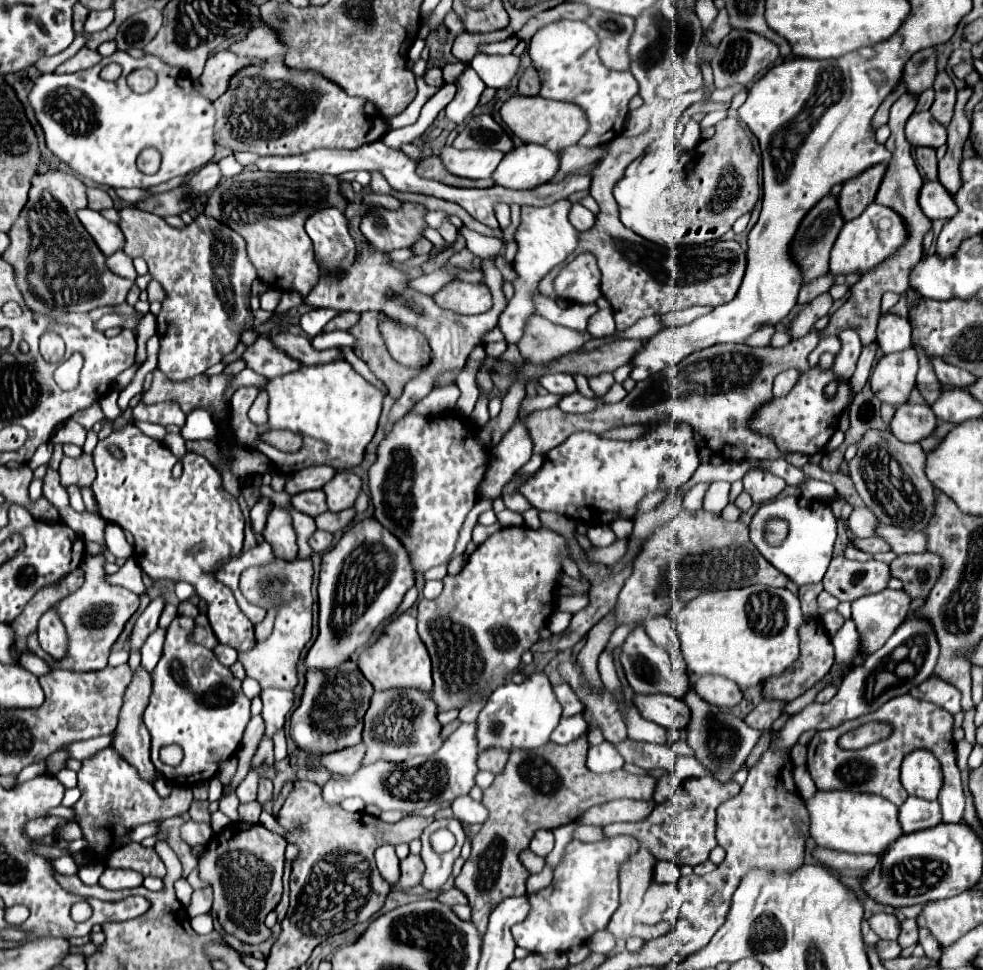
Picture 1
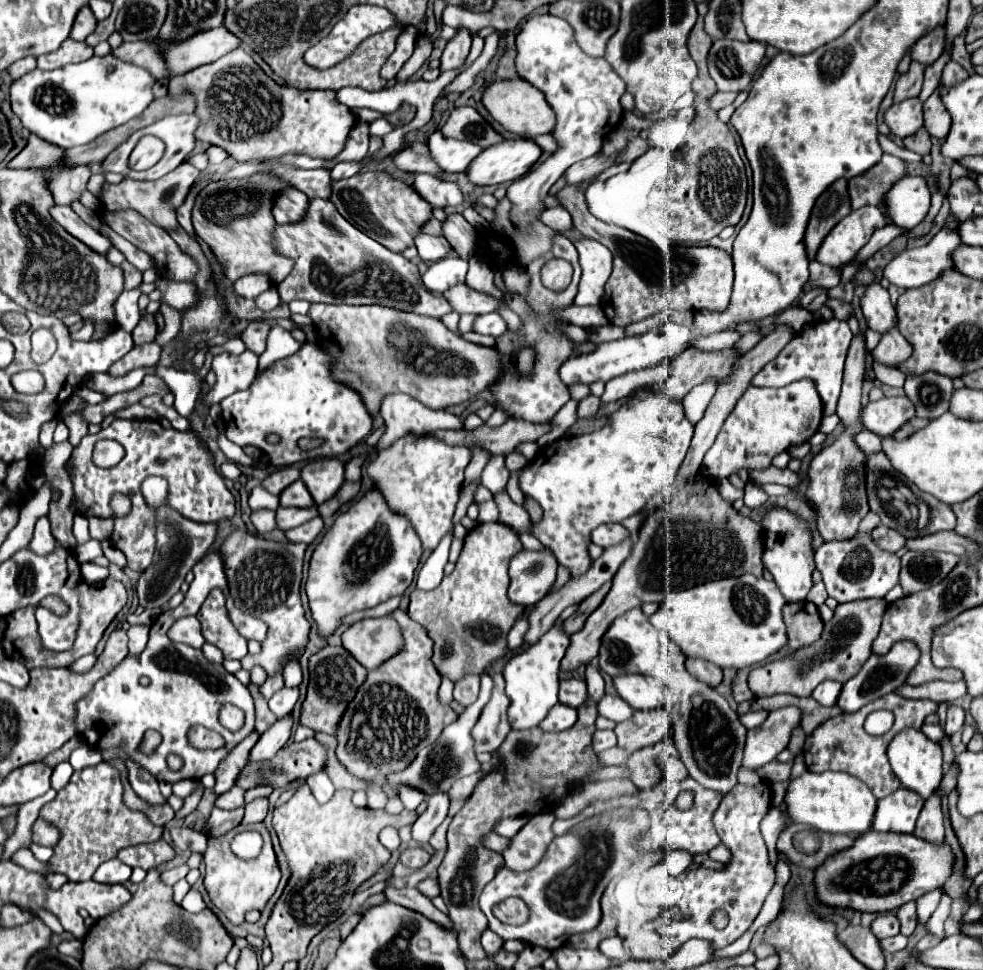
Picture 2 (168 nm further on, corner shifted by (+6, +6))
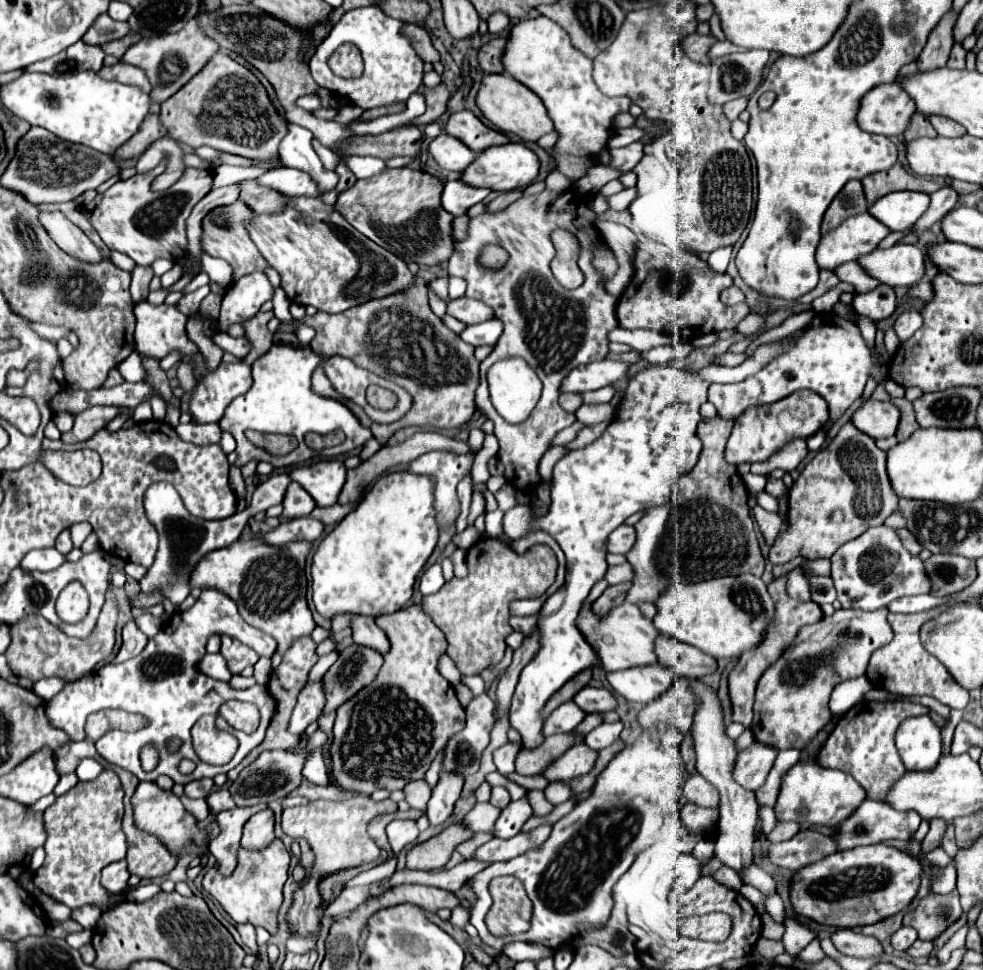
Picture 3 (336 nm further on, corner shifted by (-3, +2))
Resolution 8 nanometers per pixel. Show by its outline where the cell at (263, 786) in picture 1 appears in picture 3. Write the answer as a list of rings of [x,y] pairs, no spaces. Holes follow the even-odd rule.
[[[262,810],[244,824],[242,844],[246,848],[266,848],[274,840],[274,812]]]

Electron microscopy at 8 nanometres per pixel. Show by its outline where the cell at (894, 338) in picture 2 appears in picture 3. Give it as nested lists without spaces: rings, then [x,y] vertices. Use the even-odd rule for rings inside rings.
[[[912,308],[912,310],[906,310],[894,324],[894,332],[898,334],[900,342],[906,342],[918,328],[922,326],[922,316],[920,316],[920,310]]]

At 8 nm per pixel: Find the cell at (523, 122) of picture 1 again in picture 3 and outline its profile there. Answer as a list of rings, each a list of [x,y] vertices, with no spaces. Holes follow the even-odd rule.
[[[486,74],[476,96],[476,104],[496,128],[500,128],[502,132],[512,132],[524,142],[536,142],[538,138],[554,130],[542,100],[530,88],[514,80],[510,74]]]

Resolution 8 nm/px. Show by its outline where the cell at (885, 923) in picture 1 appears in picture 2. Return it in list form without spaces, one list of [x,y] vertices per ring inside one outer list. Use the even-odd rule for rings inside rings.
[[[879,914],[875,918],[875,922],[871,924],[871,930],[879,940],[897,936],[899,934],[899,920],[895,914]]]

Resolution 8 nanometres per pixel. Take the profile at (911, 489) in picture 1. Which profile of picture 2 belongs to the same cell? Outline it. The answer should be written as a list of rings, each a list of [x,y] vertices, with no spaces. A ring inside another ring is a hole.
[[[883,452],[869,454],[869,472],[867,472],[867,492],[869,506],[881,518],[881,524],[887,528],[899,530],[905,538],[921,538],[927,534],[935,534],[941,530],[955,530],[955,514],[949,504],[937,502],[927,492],[921,492],[915,484],[909,484],[905,476],[893,472],[887,456]]]

